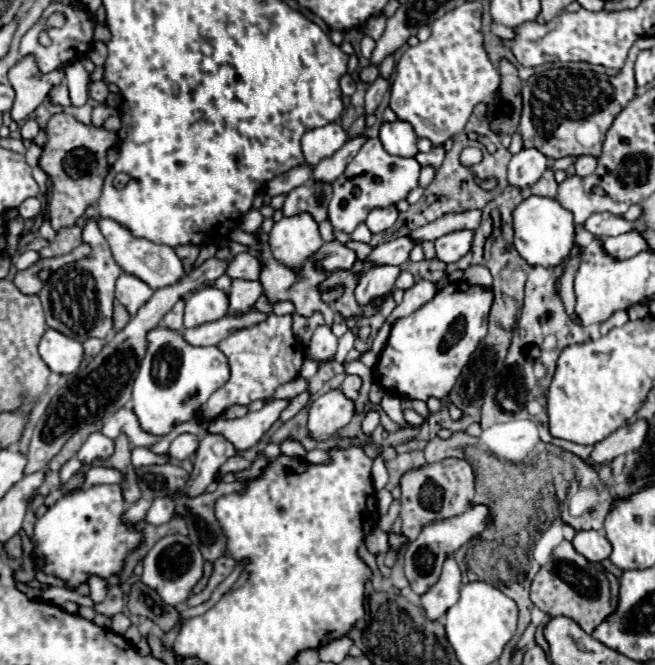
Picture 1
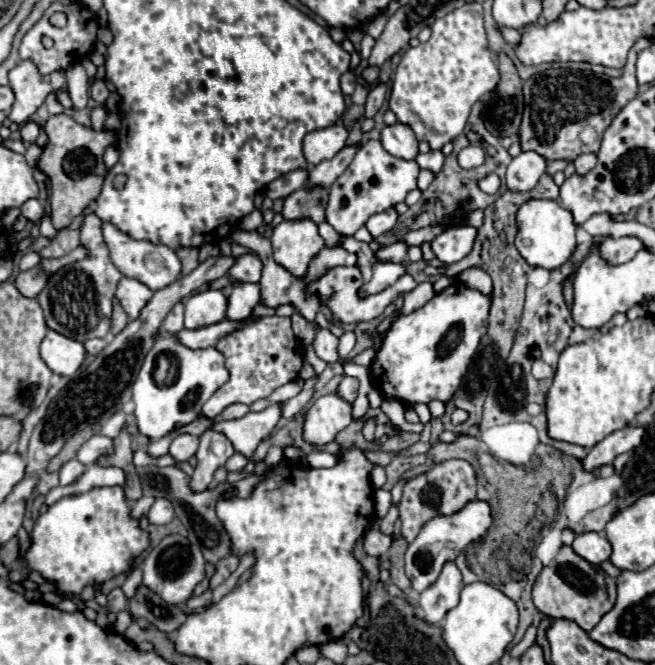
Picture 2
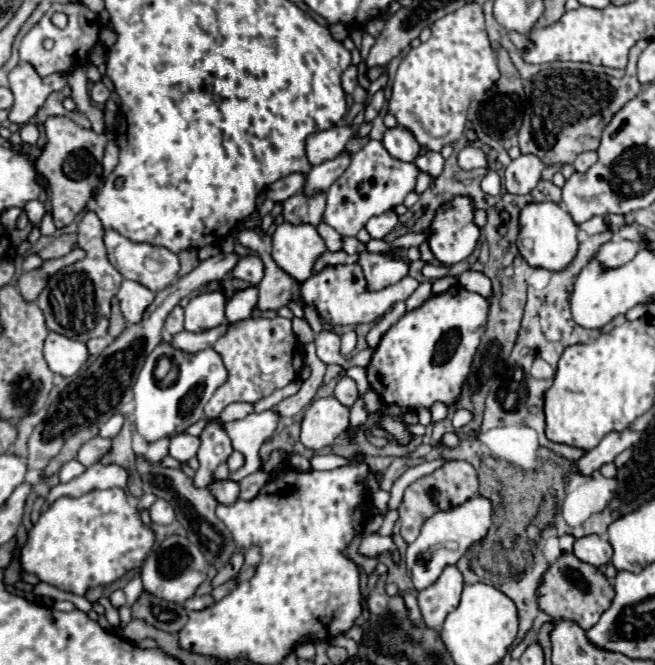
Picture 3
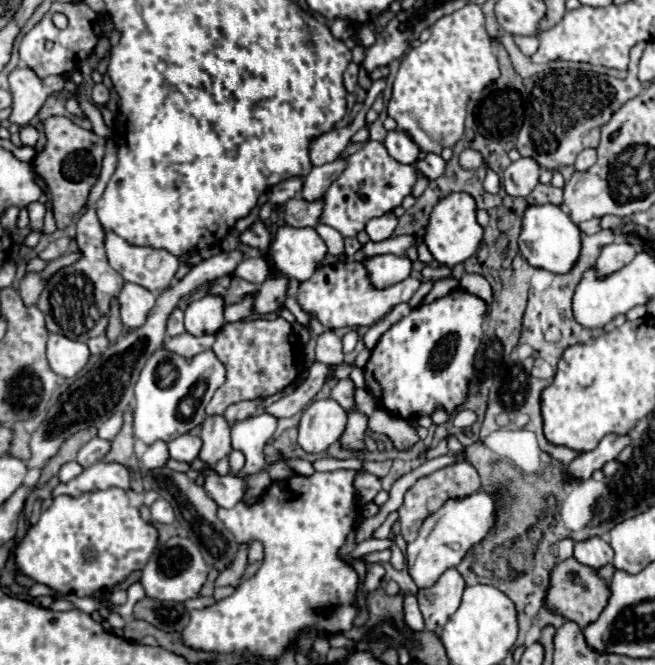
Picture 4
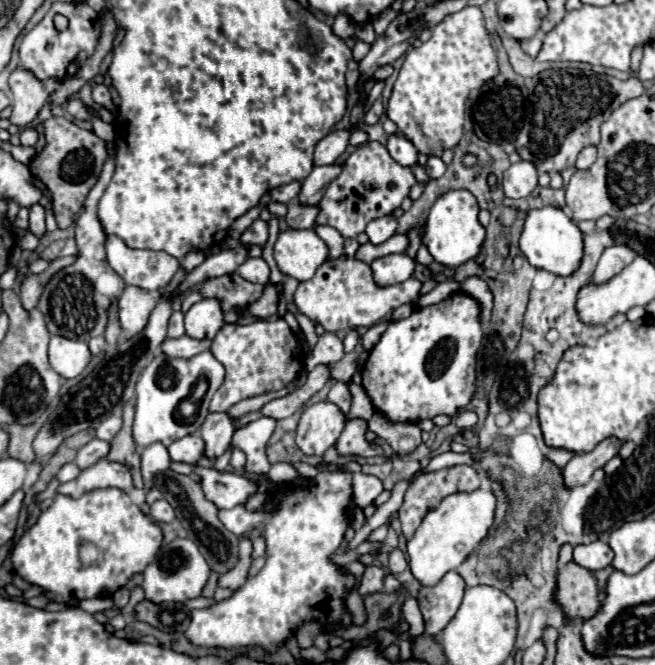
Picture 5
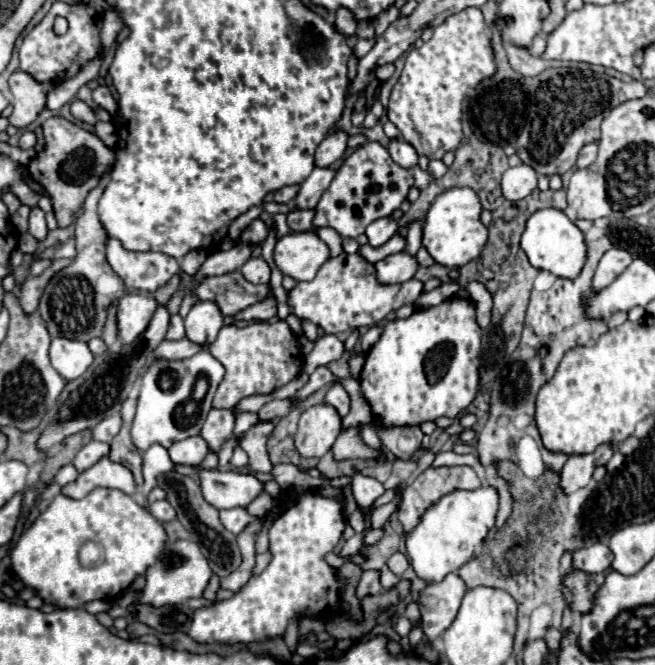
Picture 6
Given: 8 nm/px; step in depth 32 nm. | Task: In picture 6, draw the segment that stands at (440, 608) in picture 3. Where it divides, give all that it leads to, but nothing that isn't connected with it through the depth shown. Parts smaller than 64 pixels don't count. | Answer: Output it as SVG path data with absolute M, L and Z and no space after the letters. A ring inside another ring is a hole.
M448 574L442 582L428 584L420 592L418 606L426 640L438 640L452 626L466 590L468 588L458 574Z

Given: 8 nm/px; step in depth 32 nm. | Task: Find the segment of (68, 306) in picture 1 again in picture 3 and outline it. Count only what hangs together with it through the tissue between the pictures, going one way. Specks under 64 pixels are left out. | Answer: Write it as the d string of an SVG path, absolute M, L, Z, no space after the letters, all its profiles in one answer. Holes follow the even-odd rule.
M88 210L78 222L78 248L86 252L86 258L56 272L48 280L46 288L40 292L36 304L44 312L48 330L68 336L72 340L88 342L90 338L106 336L110 318L110 300L116 296L124 278L106 258L104 228L94 210Z

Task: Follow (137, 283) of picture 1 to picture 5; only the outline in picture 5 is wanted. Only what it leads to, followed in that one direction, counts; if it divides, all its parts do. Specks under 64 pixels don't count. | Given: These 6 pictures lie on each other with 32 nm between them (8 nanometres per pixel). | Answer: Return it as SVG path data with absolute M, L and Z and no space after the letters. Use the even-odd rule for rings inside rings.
M126 286L124 294L118 300L118 318L120 318L120 326L122 326L122 340L132 340L138 332L144 330L156 304L158 304L156 294L144 292L136 286Z

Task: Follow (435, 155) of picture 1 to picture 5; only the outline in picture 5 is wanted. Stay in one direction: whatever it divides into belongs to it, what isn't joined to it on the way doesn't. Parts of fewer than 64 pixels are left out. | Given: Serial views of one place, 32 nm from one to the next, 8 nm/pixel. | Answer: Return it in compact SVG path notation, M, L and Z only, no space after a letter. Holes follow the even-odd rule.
M430 156L428 158L428 162L426 162L426 174L430 176L430 178L440 178L444 172L446 172L446 164L440 160L440 158L436 158L436 156Z

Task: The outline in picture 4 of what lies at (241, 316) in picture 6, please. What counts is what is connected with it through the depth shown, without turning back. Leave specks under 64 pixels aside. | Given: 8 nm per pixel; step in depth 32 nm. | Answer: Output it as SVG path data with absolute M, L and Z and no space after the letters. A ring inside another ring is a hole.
M268 276L268 280L262 284L262 288L260 288L260 292L254 300L252 312L260 314L260 316L278 312L280 310L280 300L284 300L284 294L286 294L286 286L288 286L286 278Z

